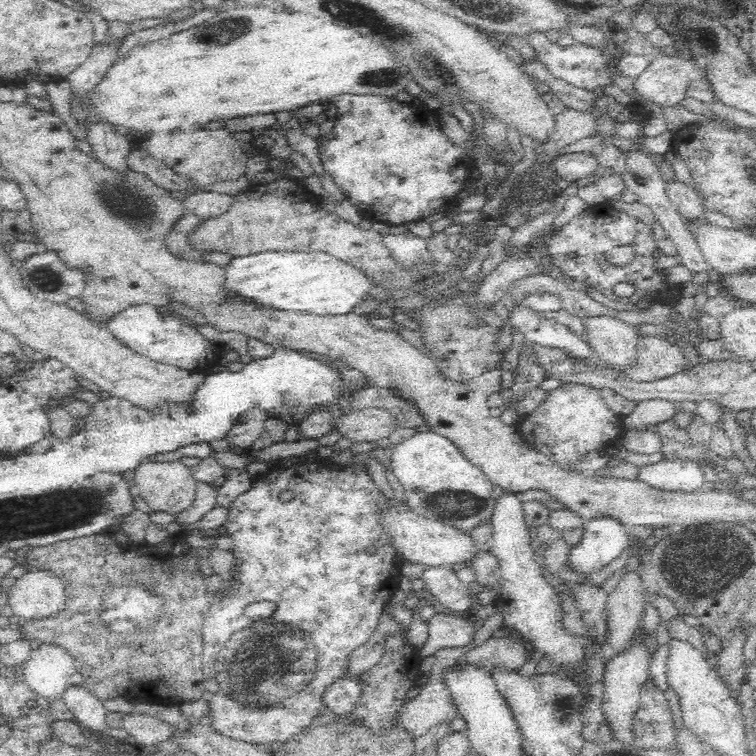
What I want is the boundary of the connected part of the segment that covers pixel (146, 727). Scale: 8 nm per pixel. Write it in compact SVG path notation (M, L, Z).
M138 712L124 713L121 729L130 734L130 742L135 746L155 745L169 740L172 726L152 714Z

